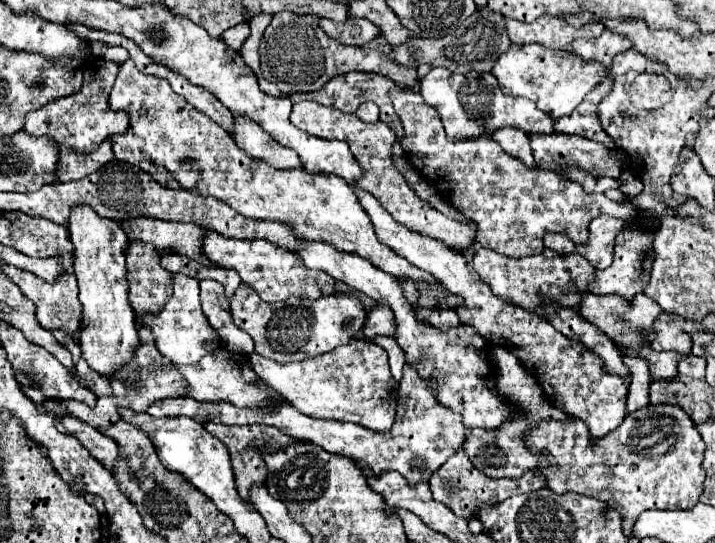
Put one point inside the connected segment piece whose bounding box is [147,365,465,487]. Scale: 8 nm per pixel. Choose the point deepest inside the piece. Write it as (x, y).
(425, 434)

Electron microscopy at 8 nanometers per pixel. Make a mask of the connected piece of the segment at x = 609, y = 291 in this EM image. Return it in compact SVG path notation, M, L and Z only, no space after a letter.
M627 225L615 239L615 259L609 269L595 271L595 279L589 283L589 291L595 295L619 295L625 301L631 301L637 293L643 293L655 260L653 250L653 231L643 229L641 225Z

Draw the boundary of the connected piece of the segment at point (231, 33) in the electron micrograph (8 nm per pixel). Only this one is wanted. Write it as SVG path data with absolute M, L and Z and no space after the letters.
M249 23L235 25L235 27L227 29L222 35L224 42L227 43L231 49L241 49L241 45L245 43L247 37L249 37Z

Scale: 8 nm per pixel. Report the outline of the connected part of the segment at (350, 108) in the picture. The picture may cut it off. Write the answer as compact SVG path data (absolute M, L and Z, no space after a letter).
M345 73L345 75L335 77L333 81L329 81L329 85L325 85L325 89L319 89L319 91L313 91L313 93L293 93L293 95L289 95L289 99L291 99L293 103L305 101L305 99L319 101L321 105L337 107L337 109L341 109L341 111L345 111L345 113L349 114L355 113L361 103L371 99L371 101L375 101L375 103L379 105L379 109L381 109L381 121L387 123L387 125L395 131L397 139L401 139L401 137L403 137L403 125L401 125L401 121L399 121L399 117L397 117L397 113L393 111L393 105L391 105L391 101L389 101L389 89L391 89L391 87L395 87L395 83L391 83L387 77L377 75L377 73Z

